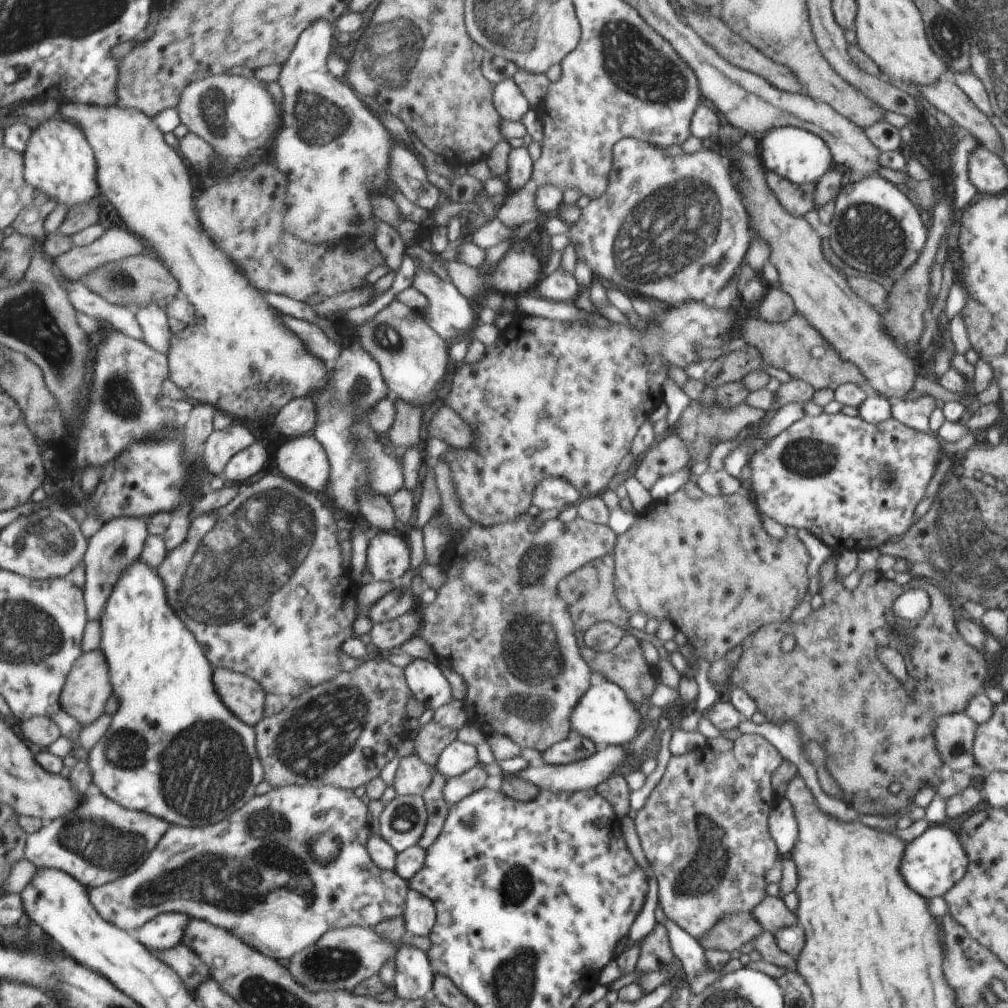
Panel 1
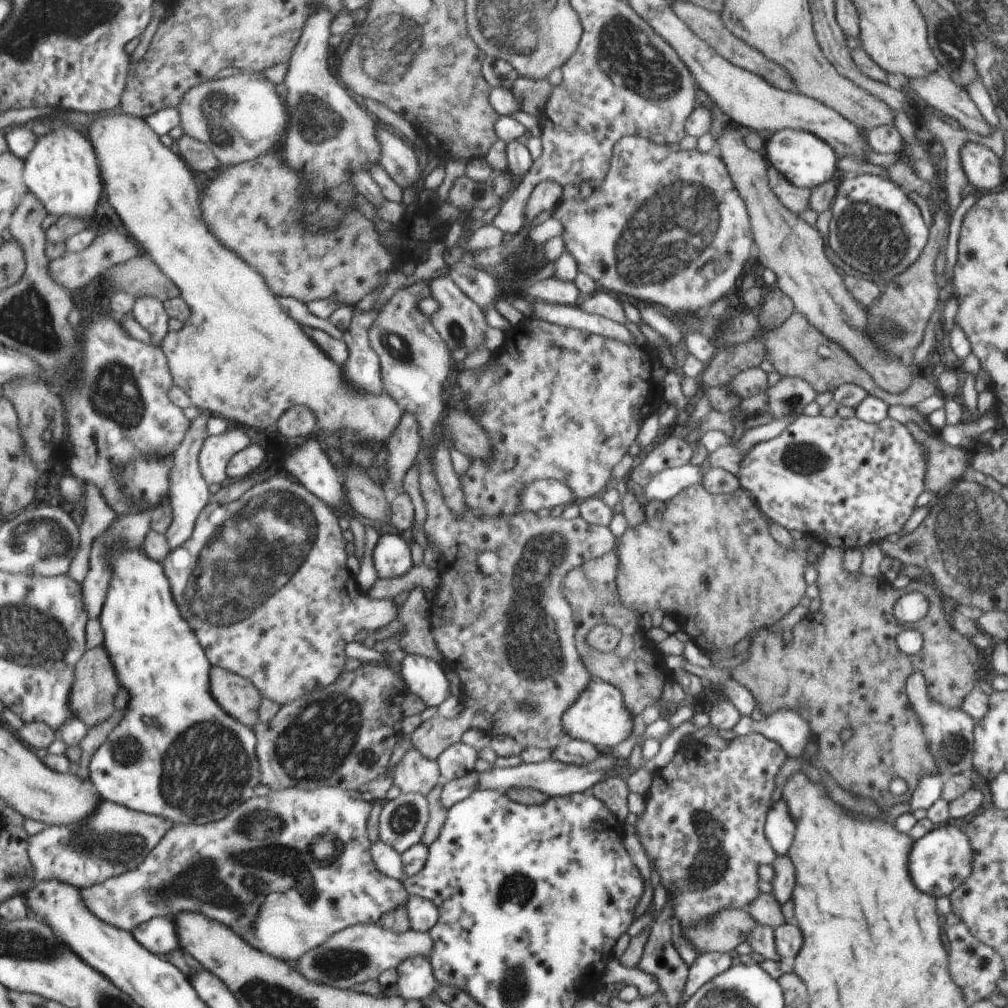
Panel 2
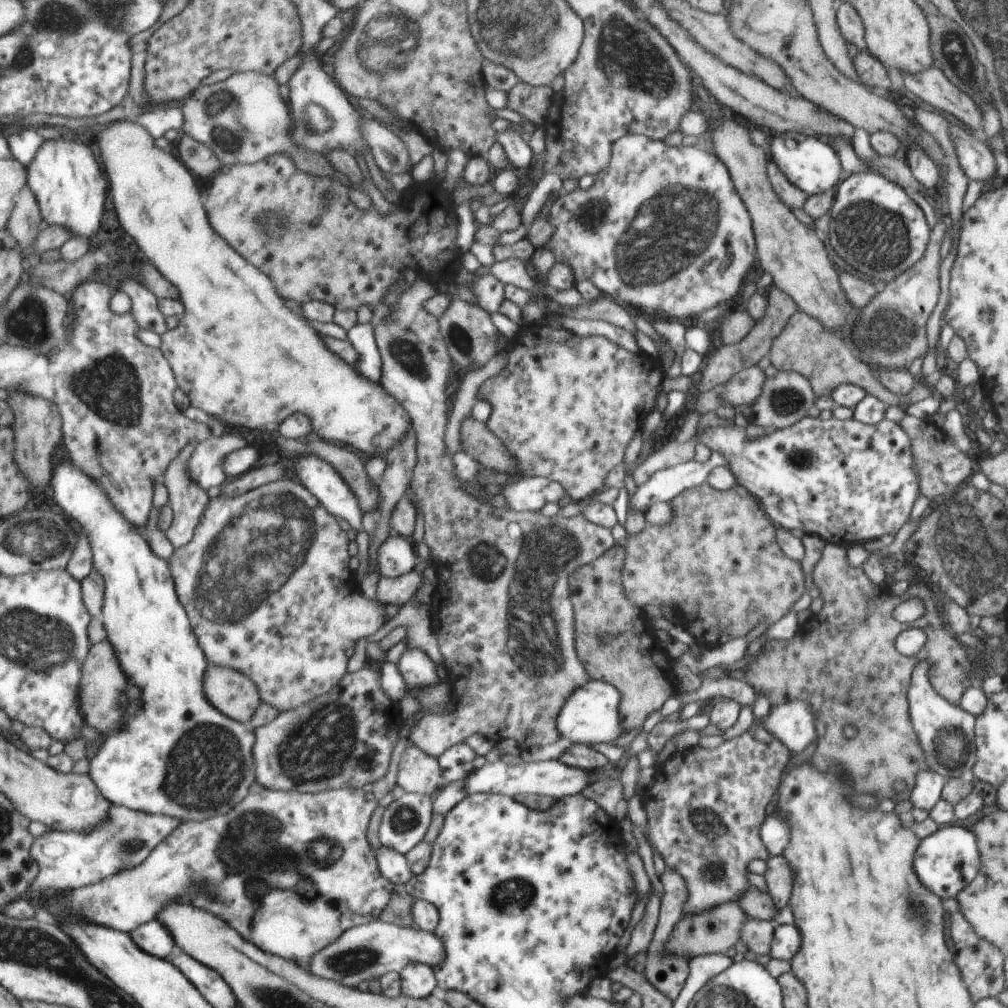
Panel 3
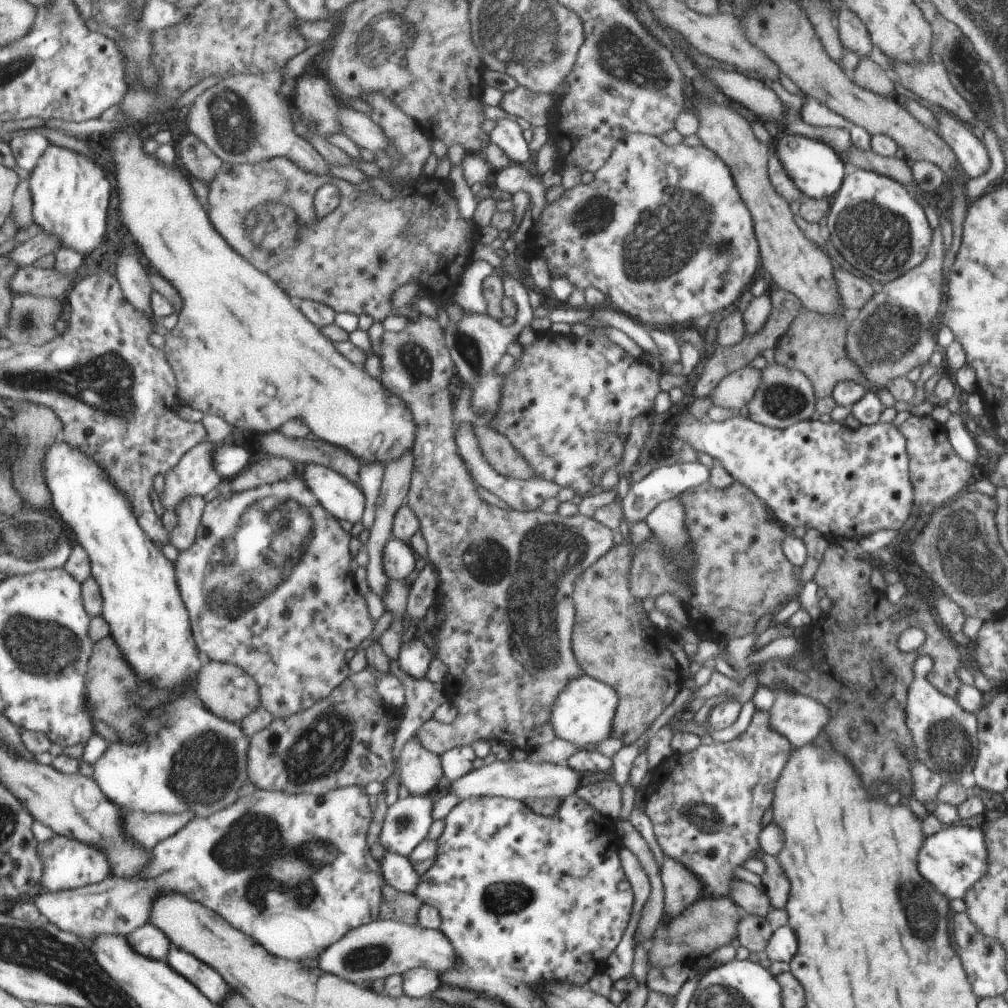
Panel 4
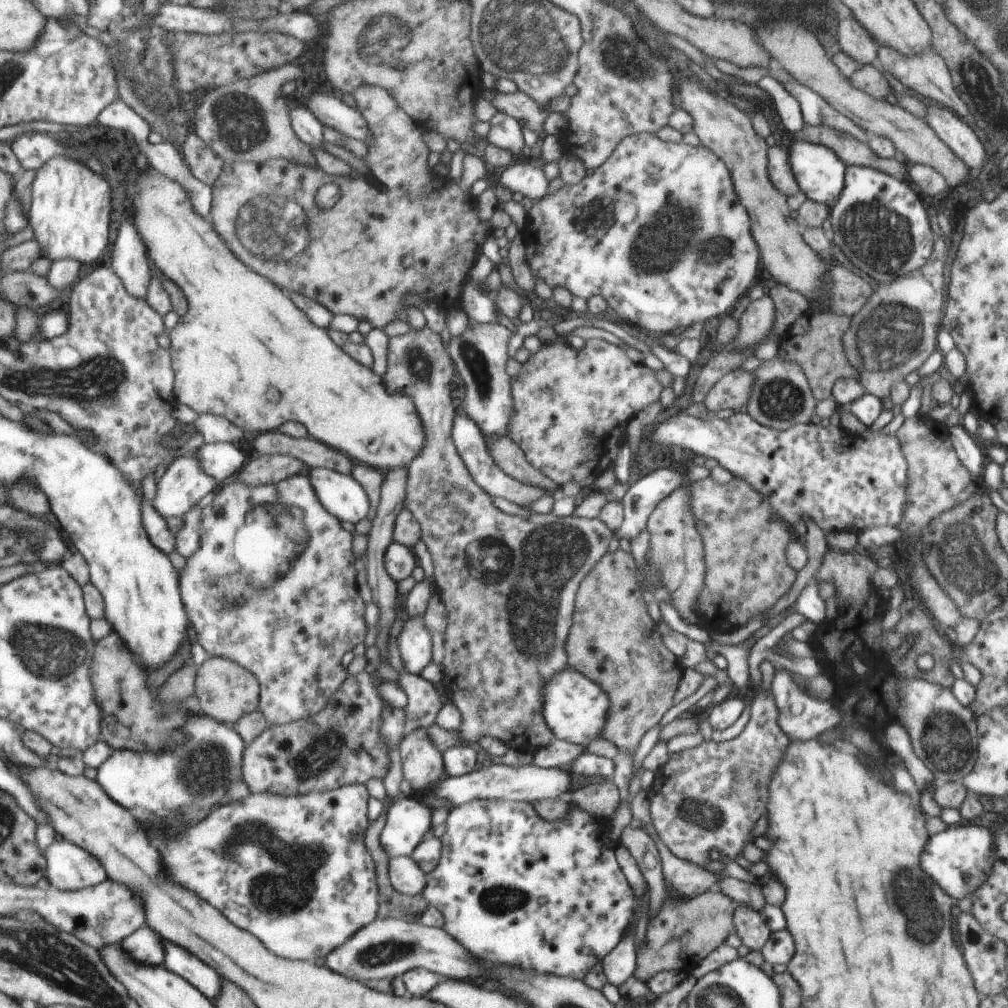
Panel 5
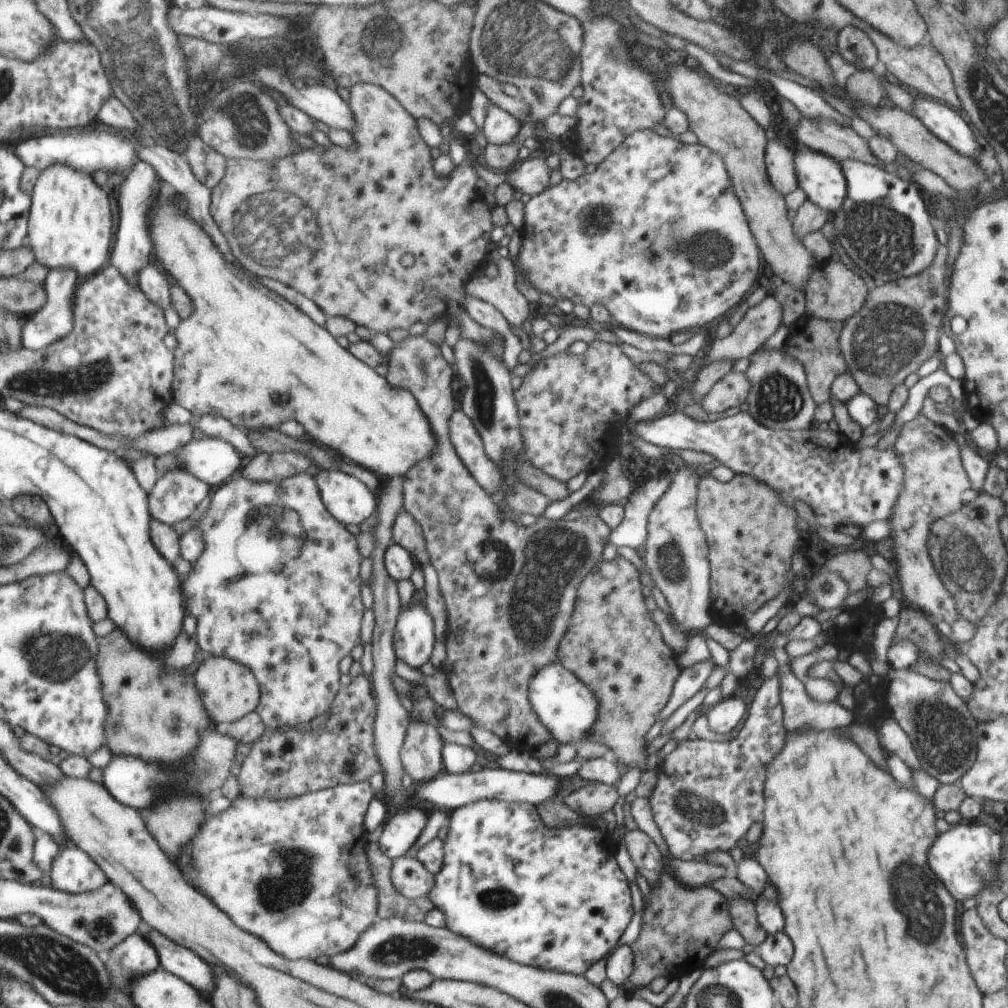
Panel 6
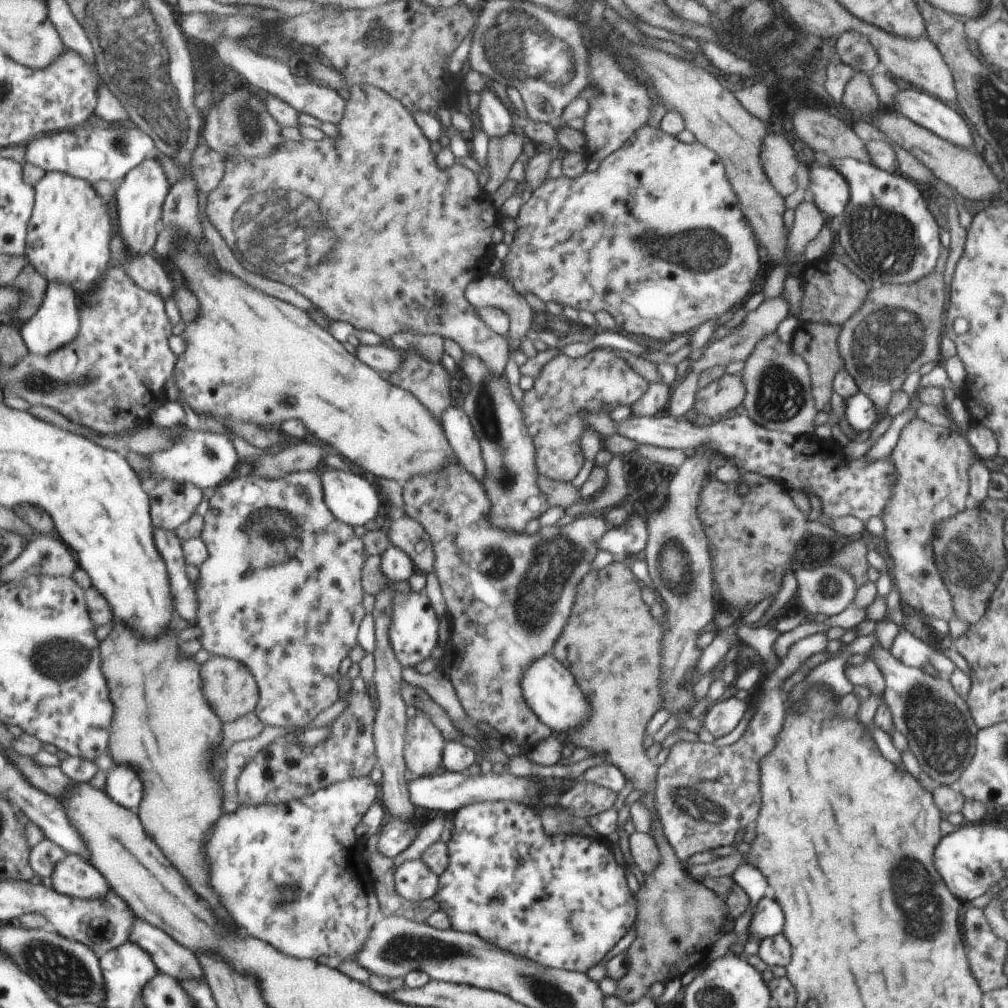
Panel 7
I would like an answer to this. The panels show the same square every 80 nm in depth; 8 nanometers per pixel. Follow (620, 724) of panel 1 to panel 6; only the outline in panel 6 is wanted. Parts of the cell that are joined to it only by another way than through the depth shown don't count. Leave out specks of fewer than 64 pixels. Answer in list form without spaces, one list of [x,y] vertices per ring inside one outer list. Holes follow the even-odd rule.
[[[553,662],[544,666],[532,678],[529,684],[529,703],[540,722],[552,731],[557,743],[574,743],[578,745],[585,738],[585,730],[595,722],[597,716],[597,700],[587,686],[583,686],[580,678],[575,678],[571,672],[567,672],[563,665]]]

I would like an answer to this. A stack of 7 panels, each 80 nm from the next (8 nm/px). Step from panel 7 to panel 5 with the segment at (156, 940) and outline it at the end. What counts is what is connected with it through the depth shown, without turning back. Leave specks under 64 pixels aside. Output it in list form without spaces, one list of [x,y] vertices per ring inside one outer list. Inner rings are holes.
[[[162,938],[166,950],[164,965],[172,972],[193,983],[207,998],[214,1002],[222,991],[222,976],[208,963],[199,959],[177,943]]]

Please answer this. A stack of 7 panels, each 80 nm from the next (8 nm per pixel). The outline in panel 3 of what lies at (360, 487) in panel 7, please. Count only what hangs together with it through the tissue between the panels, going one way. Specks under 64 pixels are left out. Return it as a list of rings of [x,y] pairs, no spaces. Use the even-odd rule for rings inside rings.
[[[317,455],[299,457],[294,464],[294,473],[331,514],[347,520],[353,530],[362,530],[359,520],[363,512],[355,493],[330,462]]]

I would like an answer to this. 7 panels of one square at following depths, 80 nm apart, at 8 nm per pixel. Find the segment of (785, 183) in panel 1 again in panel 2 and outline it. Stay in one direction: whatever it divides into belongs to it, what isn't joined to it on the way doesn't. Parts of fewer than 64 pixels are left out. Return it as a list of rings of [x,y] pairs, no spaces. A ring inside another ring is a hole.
[[[771,165],[768,168],[768,185],[772,186],[779,201],[795,214],[808,208],[811,190],[798,188]]]

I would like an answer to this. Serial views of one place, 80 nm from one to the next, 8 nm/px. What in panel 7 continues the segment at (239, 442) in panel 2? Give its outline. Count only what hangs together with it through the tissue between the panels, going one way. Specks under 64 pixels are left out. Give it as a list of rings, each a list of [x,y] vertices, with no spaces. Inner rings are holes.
[[[171,480],[148,486],[155,529],[175,531],[193,518],[205,492],[201,487]]]

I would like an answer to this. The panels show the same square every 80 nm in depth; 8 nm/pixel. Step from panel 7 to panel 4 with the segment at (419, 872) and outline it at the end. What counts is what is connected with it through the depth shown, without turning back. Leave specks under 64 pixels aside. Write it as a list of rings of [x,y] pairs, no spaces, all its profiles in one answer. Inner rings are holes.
[[[385,852],[381,860],[381,872],[385,882],[397,892],[412,895],[418,881],[418,874],[413,870],[407,857],[400,854]]]

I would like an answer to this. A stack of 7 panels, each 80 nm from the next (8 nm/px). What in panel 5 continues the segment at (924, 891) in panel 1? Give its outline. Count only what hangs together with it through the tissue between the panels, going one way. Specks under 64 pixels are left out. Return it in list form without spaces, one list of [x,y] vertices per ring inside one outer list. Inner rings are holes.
[[[955,825],[933,835],[921,854],[920,863],[925,874],[937,882],[945,894],[959,901],[969,897],[977,890],[977,884],[987,880],[993,858],[993,838],[987,828]]]

